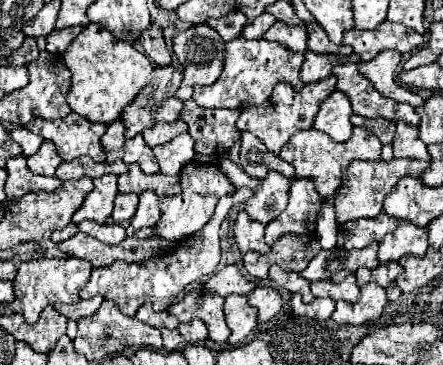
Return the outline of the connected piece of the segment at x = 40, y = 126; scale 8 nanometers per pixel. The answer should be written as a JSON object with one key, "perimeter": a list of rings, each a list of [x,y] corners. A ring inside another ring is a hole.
{"perimeter":[[[69,112],[65,118],[45,120],[37,118],[25,124],[27,130],[53,140],[57,154],[63,160],[73,160],[79,156],[91,156],[95,162],[105,162],[105,148],[101,146],[101,136],[107,130],[107,124],[91,122],[77,112]]]}

